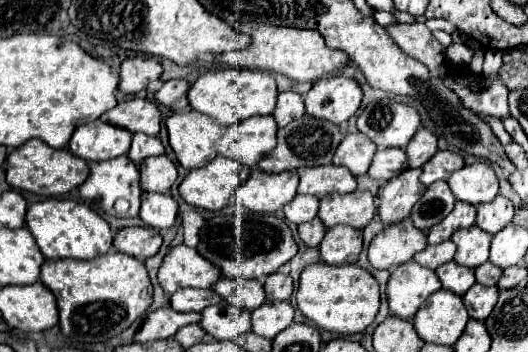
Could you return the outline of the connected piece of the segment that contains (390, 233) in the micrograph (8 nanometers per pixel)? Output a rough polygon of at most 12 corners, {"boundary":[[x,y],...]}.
{"boundary":[[403,222],[369,244],[373,268],[397,268],[427,246],[427,234]]}

